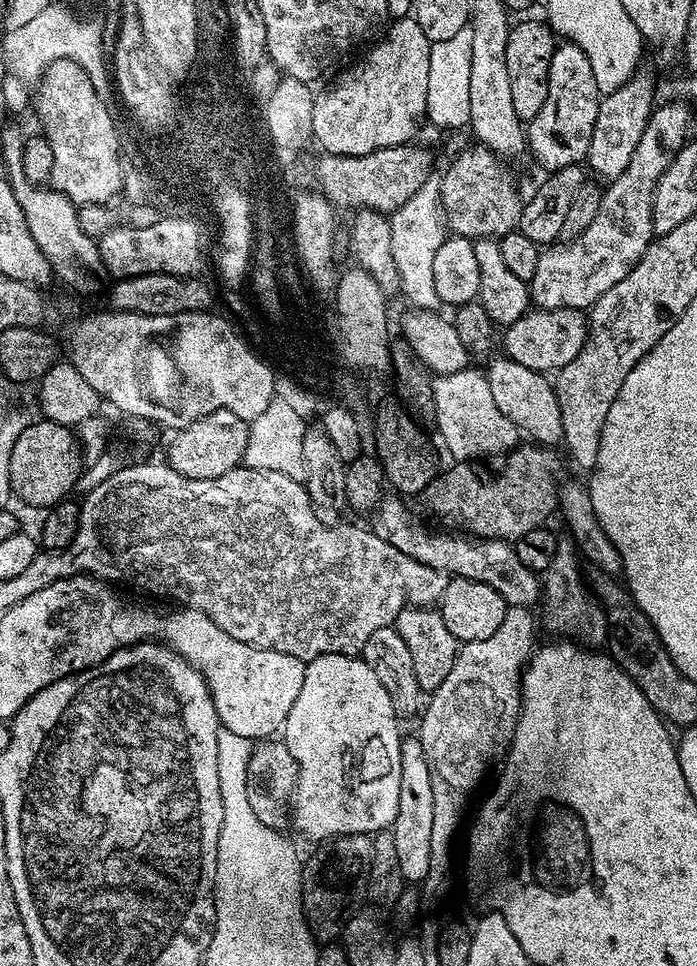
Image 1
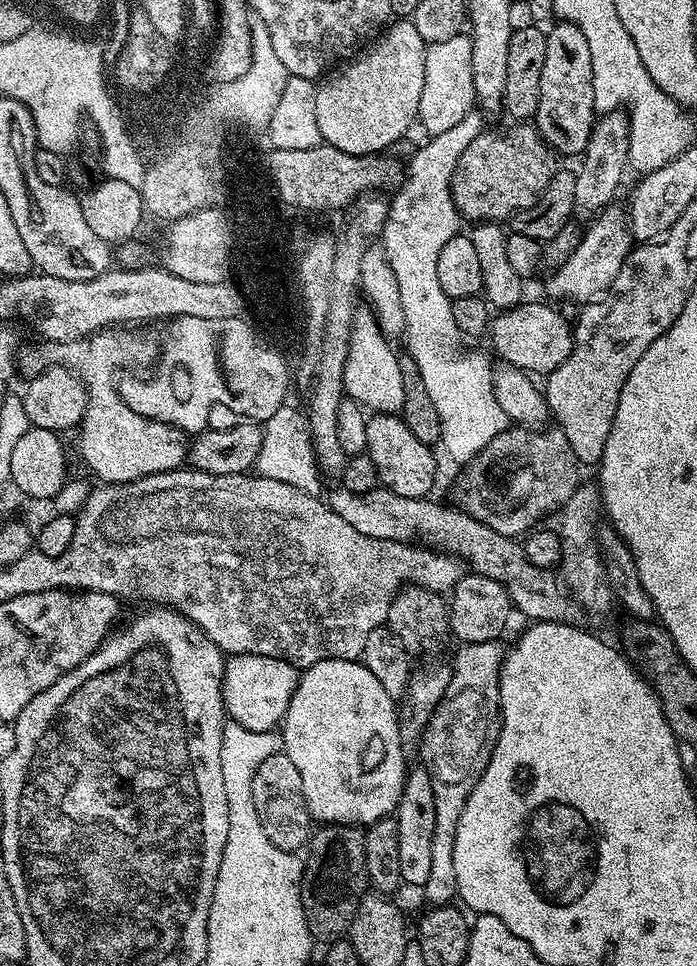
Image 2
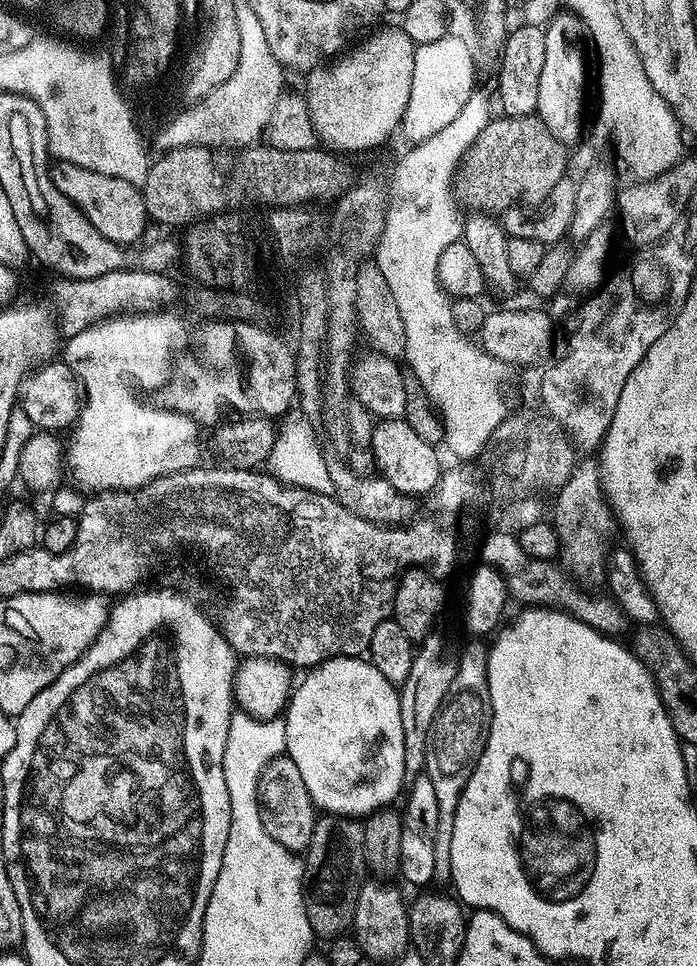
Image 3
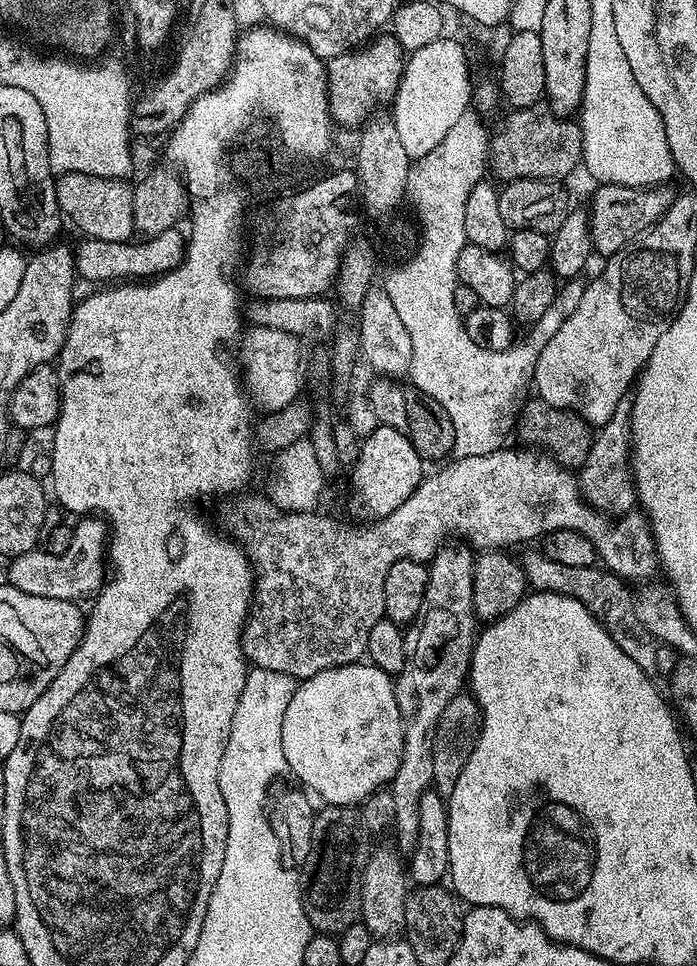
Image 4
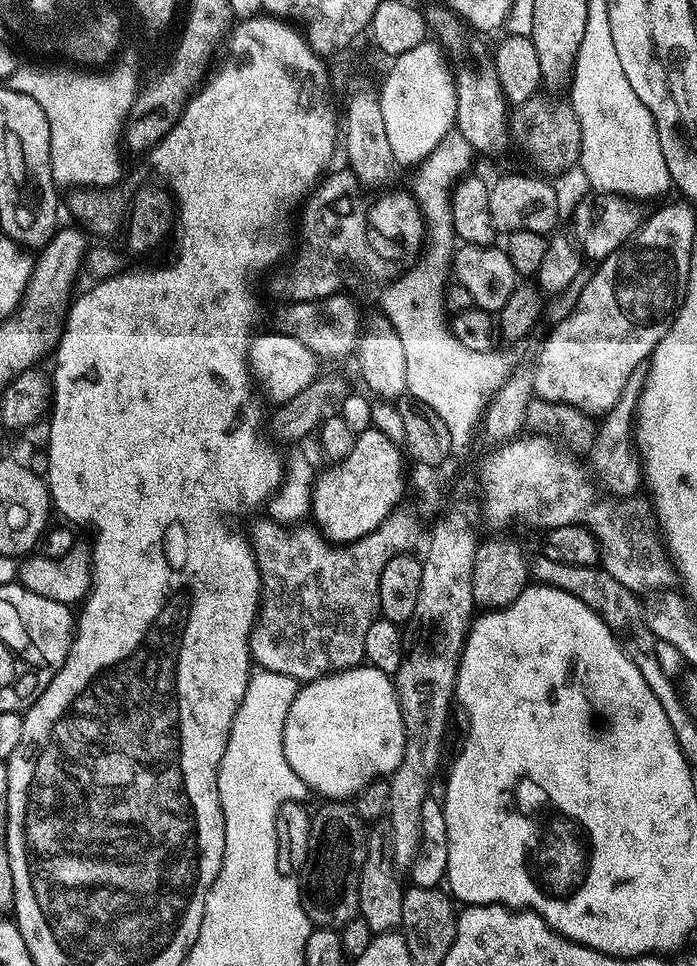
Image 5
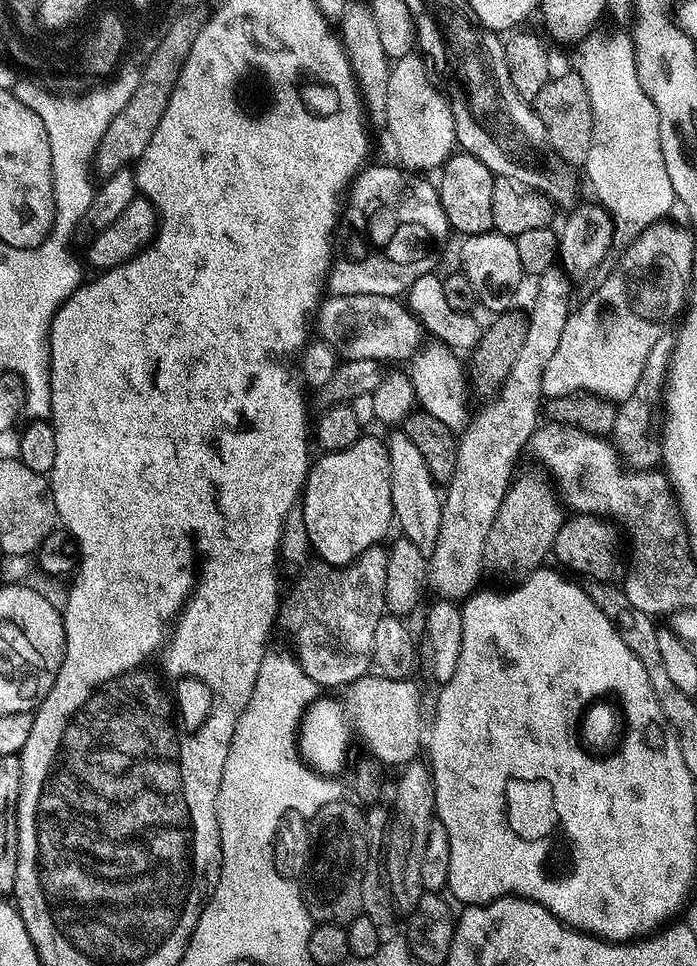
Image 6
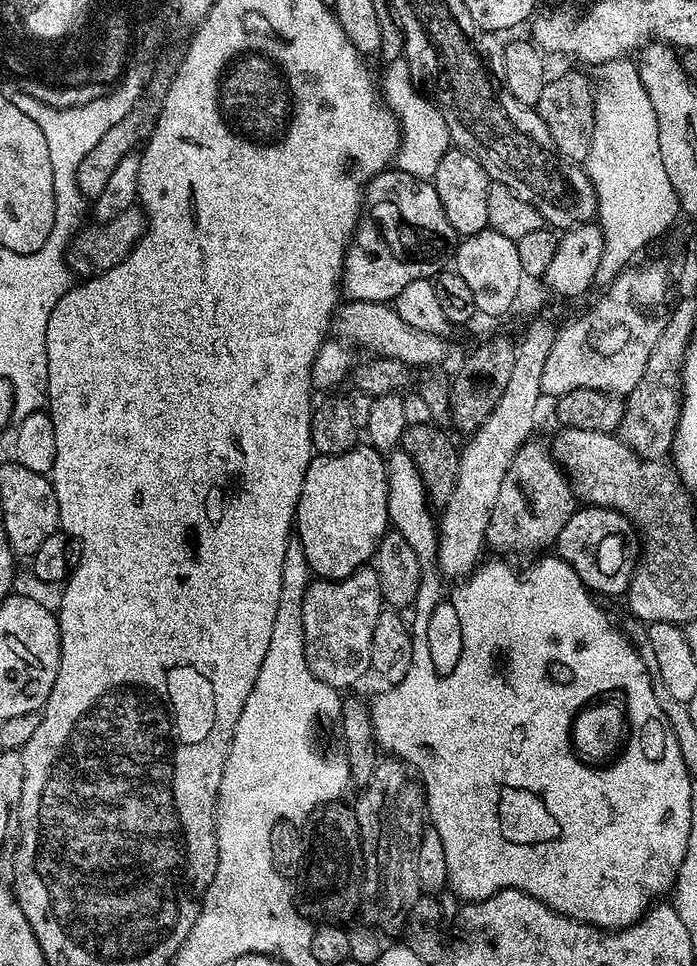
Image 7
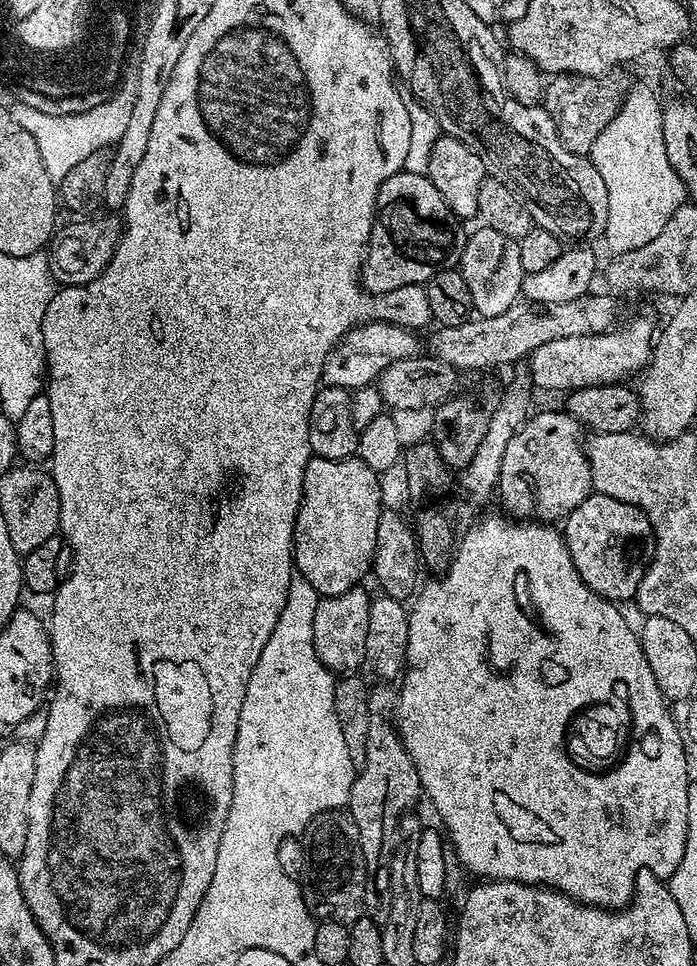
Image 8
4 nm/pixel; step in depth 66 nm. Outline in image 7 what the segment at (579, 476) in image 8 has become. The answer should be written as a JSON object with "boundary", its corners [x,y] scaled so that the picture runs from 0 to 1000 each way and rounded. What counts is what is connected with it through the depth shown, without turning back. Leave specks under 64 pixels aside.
{"boundary":[[[769,453],[759,454],[737,470],[732,487],[720,495],[720,507],[714,510],[714,520],[709,520],[709,532],[703,532],[703,545],[694,554],[699,566],[712,570],[707,572],[773,572],[791,568],[801,553],[806,553],[806,545],[818,540],[829,519],[808,483],[793,469],[792,472]]]}

